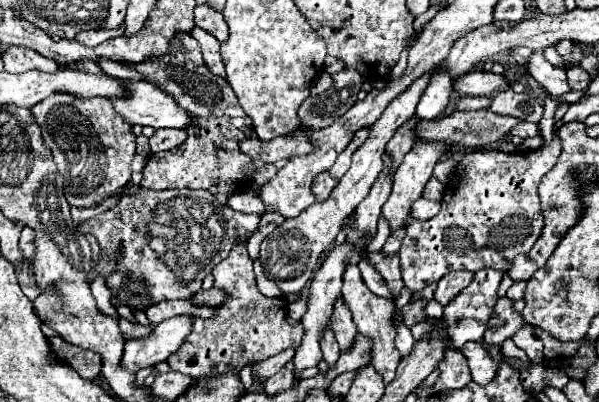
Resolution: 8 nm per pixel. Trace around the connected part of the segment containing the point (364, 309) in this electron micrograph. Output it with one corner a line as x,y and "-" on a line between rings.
348,266
344,272
344,288
342,288
342,300
346,308
352,312
352,320
358,326
358,332
362,336
368,336
372,340
372,352
370,352
370,364
376,368
376,372
382,374
384,384
390,384
396,376
396,368
400,364
400,354
394,346
396,338
396,324
394,324
394,300
382,298
372,294
366,284
360,278
358,266

